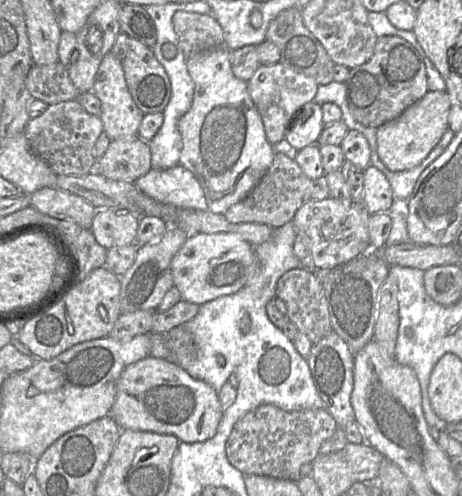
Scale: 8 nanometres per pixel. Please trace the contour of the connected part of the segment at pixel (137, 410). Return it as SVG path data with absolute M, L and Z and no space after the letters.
M148 356L128 365L117 382L110 416L121 429L173 435L180 442L196 443L212 438L224 411L218 392L202 380L192 378L180 366Z

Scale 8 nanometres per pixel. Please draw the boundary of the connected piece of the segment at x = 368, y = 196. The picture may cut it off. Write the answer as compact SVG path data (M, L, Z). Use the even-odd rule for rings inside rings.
M369 165L364 169L362 205L369 215L388 212L395 199L386 176L376 167Z

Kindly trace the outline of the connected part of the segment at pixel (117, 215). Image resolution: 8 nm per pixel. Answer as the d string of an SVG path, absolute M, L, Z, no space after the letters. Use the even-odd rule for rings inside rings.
M94 207L91 231L101 246L110 249L135 243L139 221L139 215L127 209Z

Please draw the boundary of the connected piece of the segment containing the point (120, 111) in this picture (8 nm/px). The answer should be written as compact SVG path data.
M109 52L103 58L95 75L92 92L99 98L102 105L101 121L104 132L111 140L118 138L134 138L144 114L135 104L126 84L122 61Z

